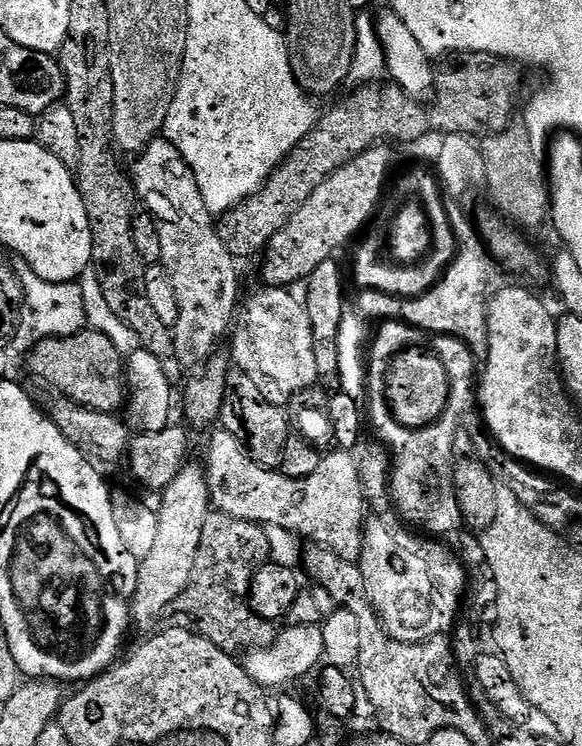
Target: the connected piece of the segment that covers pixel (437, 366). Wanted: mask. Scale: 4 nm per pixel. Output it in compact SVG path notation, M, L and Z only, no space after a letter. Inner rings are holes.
M411 346L391 360L385 374L385 398L393 419L402 427L425 428L435 425L440 416L449 411L450 382L446 367L431 350L423 352L420 346Z

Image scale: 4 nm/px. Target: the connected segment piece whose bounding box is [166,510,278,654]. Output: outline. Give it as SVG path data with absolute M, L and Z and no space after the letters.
M209 511L206 526L202 526L202 542L194 558L192 577L186 590L170 602L167 623L206 638L229 654L270 647L276 640L277 625L256 616L250 603L253 576L269 560L268 542L261 525L227 516L225 512Z

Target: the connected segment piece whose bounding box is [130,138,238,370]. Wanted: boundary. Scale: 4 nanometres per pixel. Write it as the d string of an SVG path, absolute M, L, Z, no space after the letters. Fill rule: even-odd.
M157 138L151 140L149 144L145 144L139 155L135 157L135 160L136 169L131 169L130 176L134 181L136 195L138 197L139 203L143 205L143 207L145 204L145 206L148 207L150 211L152 211L153 218L156 219L158 223L160 223L160 225L158 225L156 228L157 234L160 235L160 256L162 258L160 260L162 261L163 266L171 267L172 274L167 277L167 280L173 288L173 293L176 295L178 306L178 318L174 327L174 331L172 333L174 346L176 347L176 358L179 360L179 362L181 362L185 369L190 370L190 368L194 367L195 364L197 364L197 366L203 366L207 364L208 361L212 359L217 349L219 349L216 347L219 346L220 339L222 339L224 335L225 339L225 337L229 335L230 329L233 327L234 317L238 312L238 300L236 304L237 261L228 252L228 247L222 242L222 238L218 238L213 213L208 212L206 203L203 202L202 194L199 193L198 182L195 181L195 176L191 172L190 166L183 160L182 154L179 153L178 149L176 149L175 146L172 145L167 138Z

